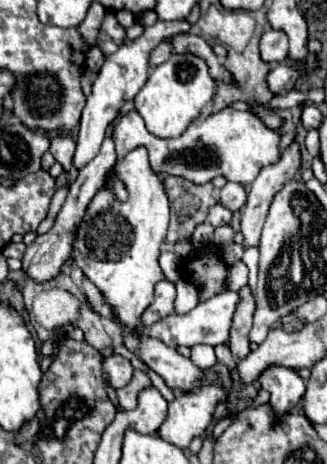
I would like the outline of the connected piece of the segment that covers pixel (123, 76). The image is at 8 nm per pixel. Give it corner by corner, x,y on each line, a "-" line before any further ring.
157,20
153,26
145,28
145,32
131,42
125,42
123,46
119,46
119,50
115,54
109,54
105,58
105,64
93,84
93,92
87,98
87,104
83,108
83,116
81,116
81,130
79,130
79,138
77,138
77,150
73,156
73,166
77,170
81,170
87,162
91,162
97,152
99,146
105,138
105,130
109,126
109,122
117,116
119,108
127,102
133,100
137,96
137,92
143,88
143,84
147,82
149,76
149,66
147,66
147,58
151,54
151,50
165,38
183,30
191,30
191,24
187,20
173,20
173,22
165,22
165,20

